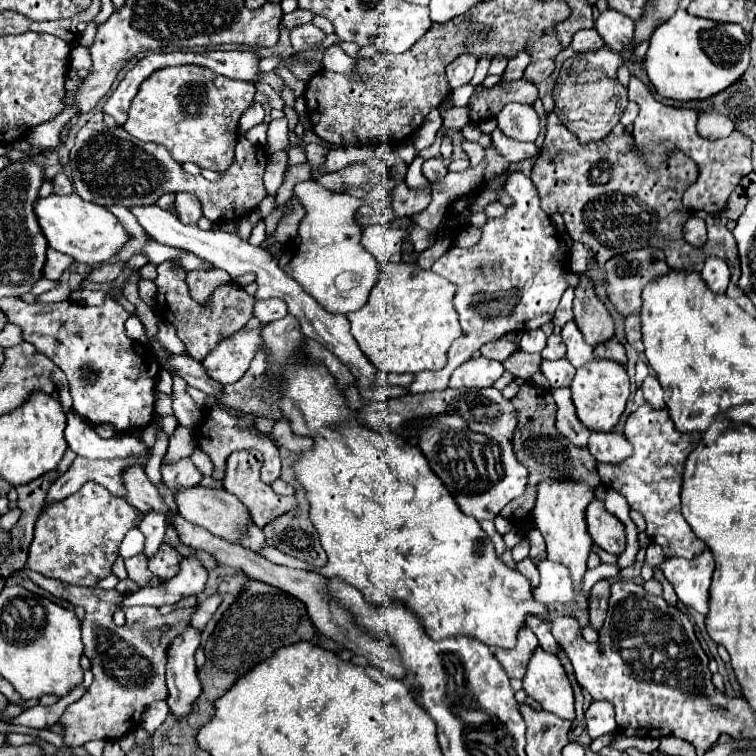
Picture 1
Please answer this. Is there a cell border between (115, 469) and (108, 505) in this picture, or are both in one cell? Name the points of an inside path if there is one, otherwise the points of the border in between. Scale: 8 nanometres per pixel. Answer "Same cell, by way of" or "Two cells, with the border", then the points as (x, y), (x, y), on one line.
Two cells, with the border (45, 503), (63, 500), (78, 492), (89, 481), (98, 482), (98, 484), (107, 488), (113, 495), (127, 500)

